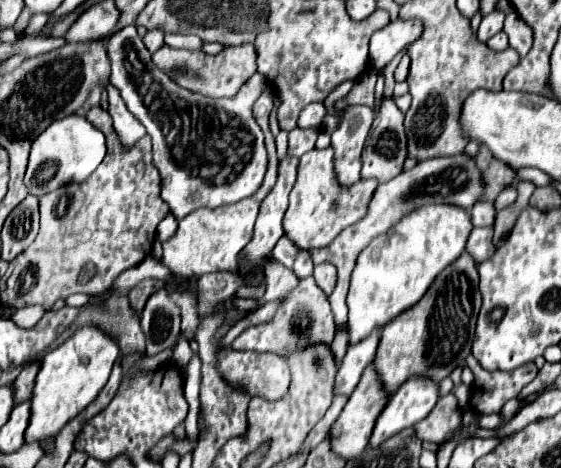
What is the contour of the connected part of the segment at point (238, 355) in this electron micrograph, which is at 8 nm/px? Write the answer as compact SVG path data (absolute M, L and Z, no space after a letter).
M226 348L226 352L222 350L218 356L218 368L228 382L232 382L234 386L244 386L250 392L250 396L264 396L266 400L282 398L290 384L290 372L286 362L272 352L260 354L260 352Z

